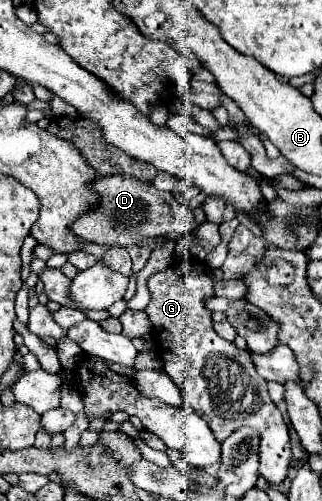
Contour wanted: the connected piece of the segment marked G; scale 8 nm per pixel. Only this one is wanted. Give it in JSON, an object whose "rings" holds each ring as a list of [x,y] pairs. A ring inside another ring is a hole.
{"rings":[[[239,224],[229,242],[227,260],[219,270],[211,270],[197,260],[187,260],[153,274],[147,282],[151,302],[145,312],[153,324],[153,340],[159,340],[163,370],[179,386],[185,404],[209,422],[209,428],[219,442],[225,442],[233,430],[243,426],[255,428],[259,432],[259,474],[269,484],[281,484],[291,462],[287,424],[283,422],[279,408],[271,402],[267,382],[257,374],[249,352],[219,338],[213,330],[211,312],[203,306],[203,300],[213,296],[215,280],[247,274],[257,260],[261,260],[263,252],[263,240],[249,226]]]}

